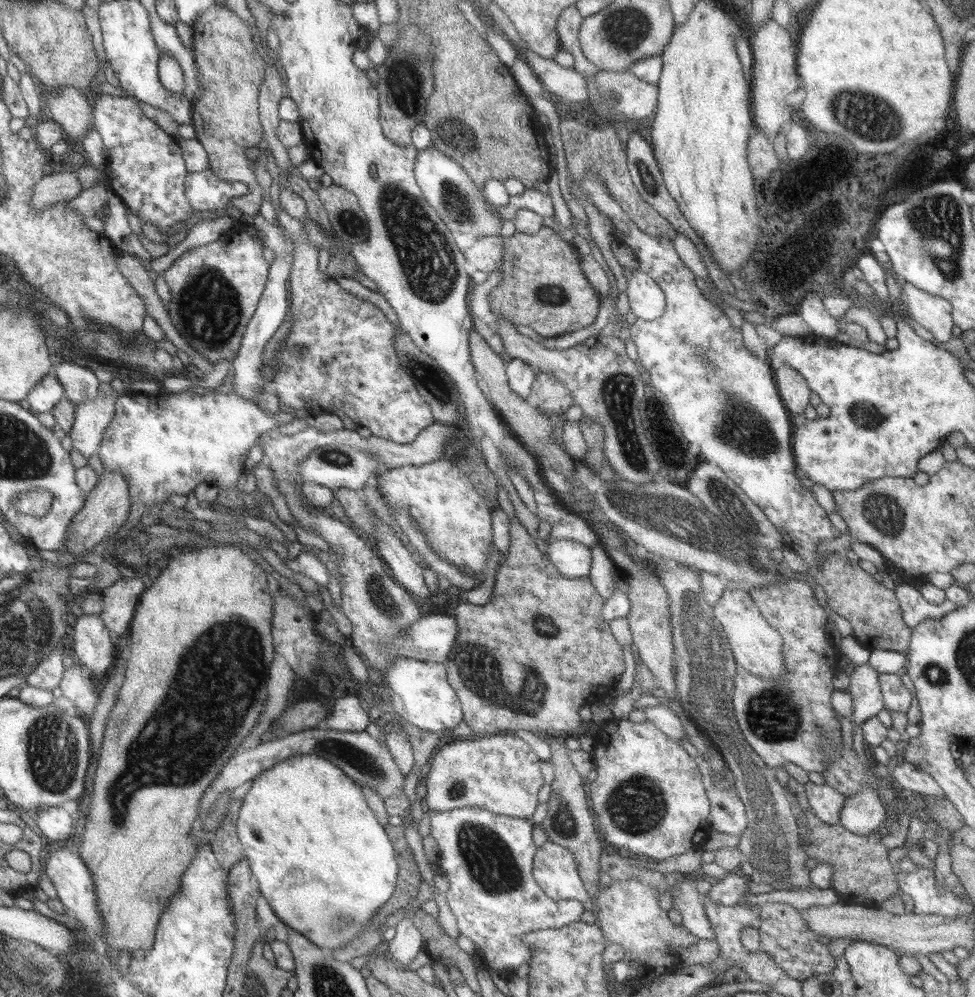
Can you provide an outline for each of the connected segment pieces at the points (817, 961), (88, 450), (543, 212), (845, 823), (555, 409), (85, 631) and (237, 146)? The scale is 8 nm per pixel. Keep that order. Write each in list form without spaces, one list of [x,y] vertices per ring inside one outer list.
[[[761,901],[760,907],[760,944],[762,949],[768,953],[792,978],[804,981],[817,974],[831,974],[836,966],[836,961],[830,951],[828,944],[823,944],[816,933],[808,929],[808,923],[803,920],[800,912],[788,903],[769,903]]]
[[[102,382],[99,389],[99,396],[75,405],[73,427],[67,433],[72,449],[80,451],[86,459],[96,455],[100,449],[102,436],[114,416],[118,400],[118,393],[110,384]]]
[[[525,188],[523,193],[514,196],[509,195],[509,203],[496,208],[495,214],[503,222],[514,218],[516,213],[522,209],[532,210],[543,217],[555,214],[550,195],[534,188]]]
[[[864,785],[856,795],[846,797],[839,824],[858,836],[868,836],[887,820],[875,786]]]
[[[541,373],[535,377],[531,395],[538,398],[537,408],[546,416],[564,414],[575,404],[571,389],[548,373]]]
[[[96,613],[83,614],[74,620],[70,630],[74,639],[70,656],[84,665],[88,676],[98,682],[95,678],[104,678],[114,664],[114,644],[107,625]]]
[[[214,5],[200,11],[200,14],[198,14],[198,16],[193,20],[191,27],[193,28],[192,49],[199,72],[199,95],[195,98],[195,102],[192,102],[192,107],[194,108],[194,121],[192,122],[192,125],[195,128],[197,139],[206,149],[209,160],[209,169],[212,172],[215,172],[215,175],[223,180],[248,185],[249,192],[244,194],[244,196],[231,198],[230,204],[238,208],[240,212],[253,217],[254,215],[258,215],[258,210],[260,210],[260,206],[262,206],[262,200],[264,200],[264,198],[262,198],[262,190],[267,189],[262,188],[262,186],[258,186],[258,182],[256,182],[256,178],[254,178],[255,170],[250,168],[250,159],[246,157],[246,148],[250,148],[251,146],[256,147],[258,142],[262,142],[262,128],[260,128],[260,120],[258,120],[258,88],[261,87],[260,84],[266,82],[266,79],[264,78],[264,60],[262,60],[262,56],[258,54],[258,44],[256,44],[256,42],[254,42],[254,38],[252,38],[252,30],[250,30],[250,26],[244,22],[244,19],[238,17],[234,11],[228,10],[228,7]]]

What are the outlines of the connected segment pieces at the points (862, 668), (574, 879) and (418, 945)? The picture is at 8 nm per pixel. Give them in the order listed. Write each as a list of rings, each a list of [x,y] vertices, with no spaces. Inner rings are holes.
[[[869,662],[855,665],[849,677],[850,684],[846,691],[853,698],[853,713],[848,718],[853,722],[855,730],[856,725],[861,726],[865,720],[876,717],[885,706],[879,672]]]
[[[551,841],[542,844],[535,856],[533,872],[535,880],[552,900],[577,900],[588,911],[595,910],[594,900],[580,878],[574,854],[568,848]]]
[[[412,918],[400,920],[395,927],[396,935],[388,943],[388,952],[403,968],[403,966],[409,966],[422,950],[423,938],[421,932],[413,925]]]

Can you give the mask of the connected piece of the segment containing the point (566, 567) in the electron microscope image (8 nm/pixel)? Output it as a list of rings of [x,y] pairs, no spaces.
[[[562,538],[548,539],[549,551],[546,556],[568,579],[588,577],[592,564],[591,547],[575,540]]]

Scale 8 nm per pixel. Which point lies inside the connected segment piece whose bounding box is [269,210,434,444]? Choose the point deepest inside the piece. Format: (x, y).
(340, 353)

